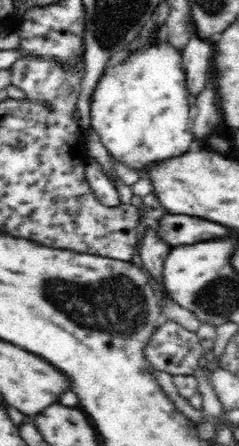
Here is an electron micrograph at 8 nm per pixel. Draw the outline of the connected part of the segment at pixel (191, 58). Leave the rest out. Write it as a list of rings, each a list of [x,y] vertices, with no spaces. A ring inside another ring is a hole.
[[[190,22],[190,38],[188,44],[183,48],[182,60],[186,74],[188,74],[188,94],[191,95],[190,102],[194,102],[194,96],[204,88],[206,80],[206,68],[212,58],[214,46],[194,33],[194,26]]]

